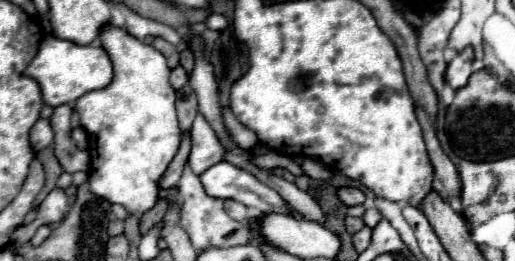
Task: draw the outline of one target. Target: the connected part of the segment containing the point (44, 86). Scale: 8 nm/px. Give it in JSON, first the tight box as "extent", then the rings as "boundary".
{"extent":[24,35,112,107],"boundary":[[[46,35],[40,41],[38,53],[32,63],[24,71],[26,77],[34,79],[40,85],[42,101],[50,107],[58,107],[64,103],[74,103],[80,95],[106,87],[112,81],[112,63],[106,51],[98,45],[76,45],[72,41],[62,41],[52,35]]]}

